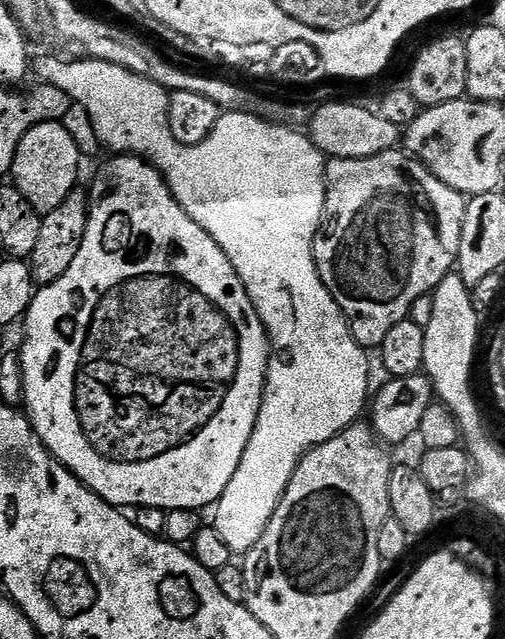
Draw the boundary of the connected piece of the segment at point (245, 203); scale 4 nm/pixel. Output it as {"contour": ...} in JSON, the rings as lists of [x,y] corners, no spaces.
{"contour":[[[41,56],[38,60],[36,57],[35,76],[36,72],[38,76],[36,79],[55,86],[59,90],[63,90],[63,94],[71,97],[74,104],[84,106],[91,116],[91,123],[95,128],[95,134],[98,135],[99,140],[106,149],[110,148],[110,153],[140,156],[142,160],[148,160],[149,163],[158,168],[169,184],[171,194],[179,202],[179,206],[183,206],[183,210],[187,210],[187,214],[191,214],[191,218],[195,218],[195,222],[199,222],[199,226],[203,226],[203,230],[207,230],[207,234],[211,234],[211,238],[215,238],[215,242],[219,242],[223,254],[227,254],[227,258],[231,258],[231,266],[235,266],[235,274],[239,274],[239,278],[243,282],[243,286],[247,290],[247,294],[251,298],[251,302],[263,322],[265,333],[269,336],[271,355],[267,378],[265,379],[265,393],[261,399],[259,418],[255,422],[255,430],[251,434],[251,442],[247,442],[247,450],[243,450],[243,458],[239,462],[239,470],[235,470],[231,482],[227,482],[227,490],[223,490],[223,494],[217,499],[215,505],[215,511],[217,511],[215,526],[219,530],[223,542],[227,542],[227,546],[234,554],[250,552],[255,546],[255,542],[259,542],[259,538],[263,538],[263,530],[267,530],[267,526],[271,522],[271,518],[275,514],[275,510],[279,506],[279,502],[283,498],[283,494],[287,490],[287,486],[291,482],[291,478],[295,474],[295,470],[299,466],[301,459],[311,449],[318,448],[323,442],[335,438],[345,428],[350,428],[352,424],[358,423],[362,419],[361,411],[364,408],[366,411],[367,401],[371,396],[369,386],[369,352],[362,348],[361,343],[353,336],[353,331],[349,328],[349,319],[335,302],[331,290],[327,290],[327,286],[315,266],[315,258],[313,257],[313,243],[317,237],[317,231],[321,229],[321,219],[323,218],[323,210],[325,209],[326,157],[316,148],[308,135],[302,134],[300,131],[292,128],[280,128],[277,124],[268,124],[268,122],[261,120],[257,116],[248,116],[242,112],[224,113],[219,123],[215,126],[215,130],[211,130],[211,134],[203,142],[199,142],[195,146],[180,144],[171,134],[171,126],[169,125],[169,92],[166,89],[160,88],[155,82],[151,82],[147,78],[143,78],[139,74],[127,70],[123,66],[115,66],[111,62],[57,56]]]}

